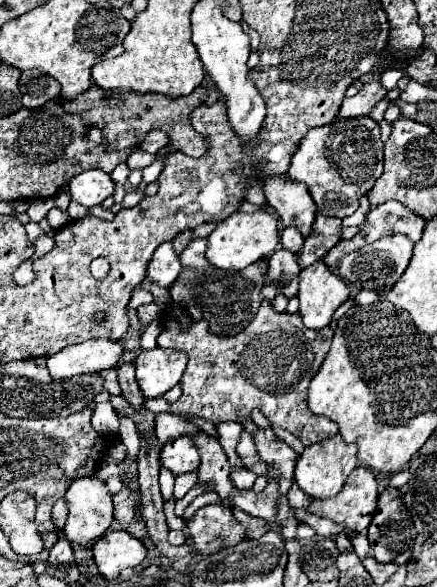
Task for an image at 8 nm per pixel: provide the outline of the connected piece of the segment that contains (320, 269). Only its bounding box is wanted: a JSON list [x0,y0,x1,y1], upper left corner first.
[297,261,349,329]

